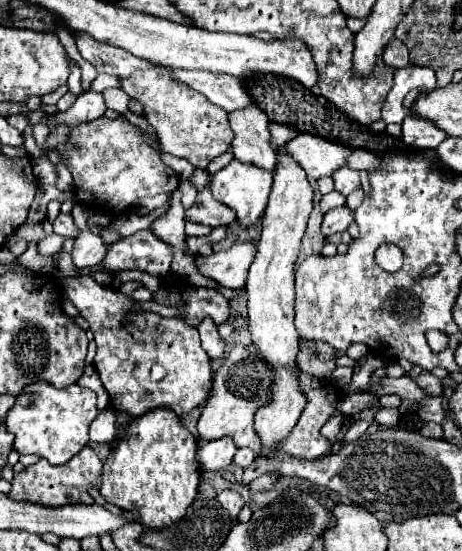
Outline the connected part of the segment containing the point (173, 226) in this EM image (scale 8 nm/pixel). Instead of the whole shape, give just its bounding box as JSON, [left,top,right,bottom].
[151,188,189,252]

